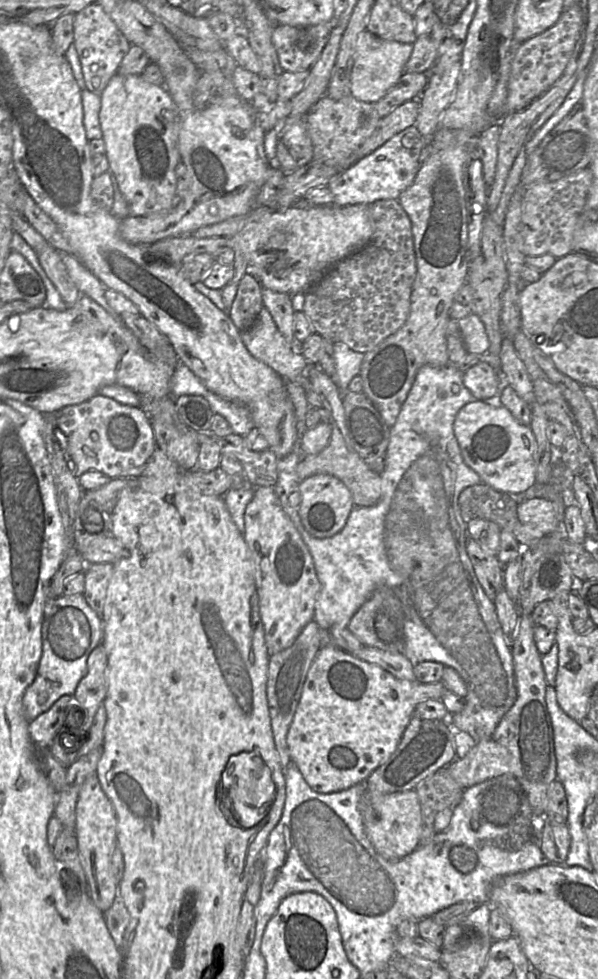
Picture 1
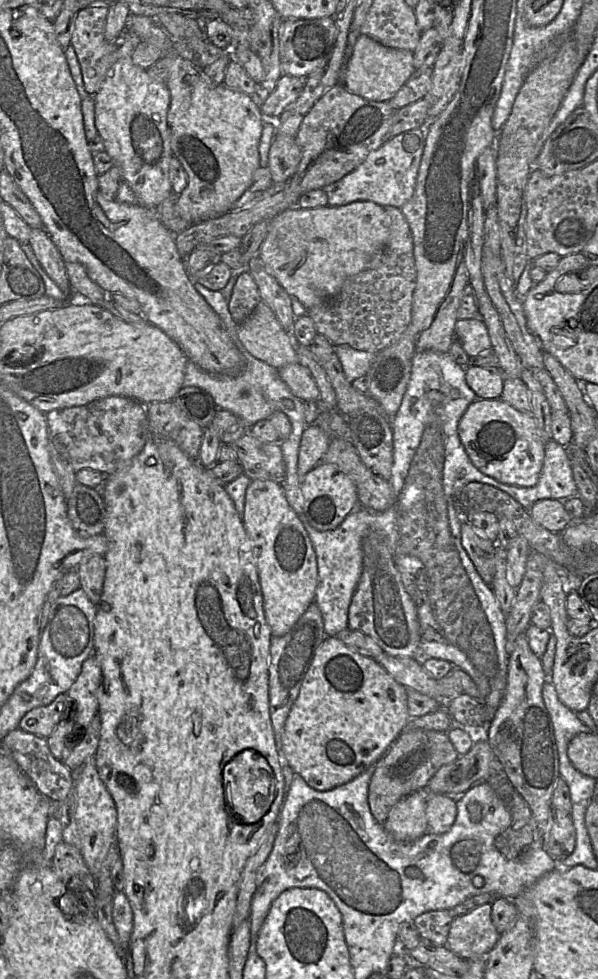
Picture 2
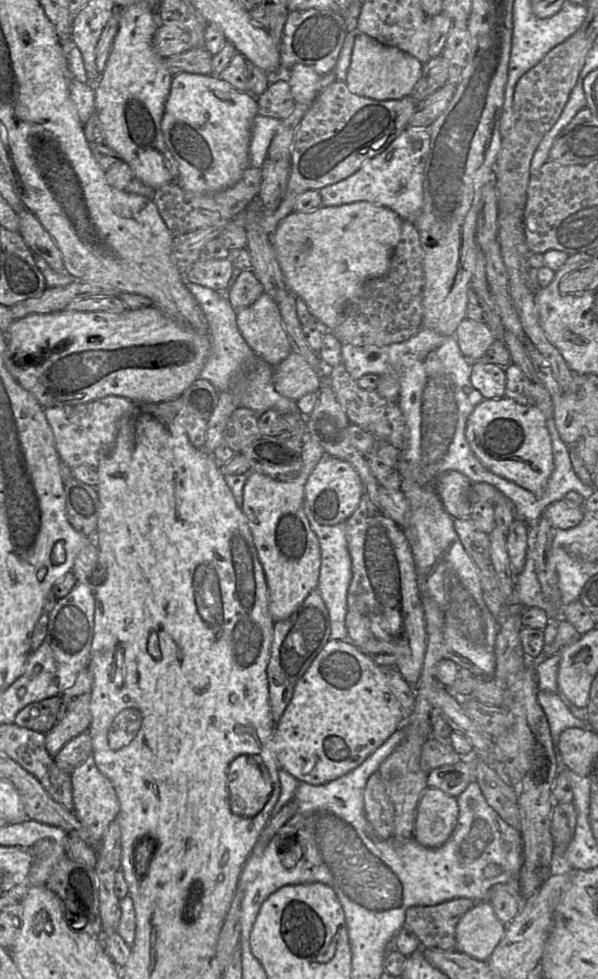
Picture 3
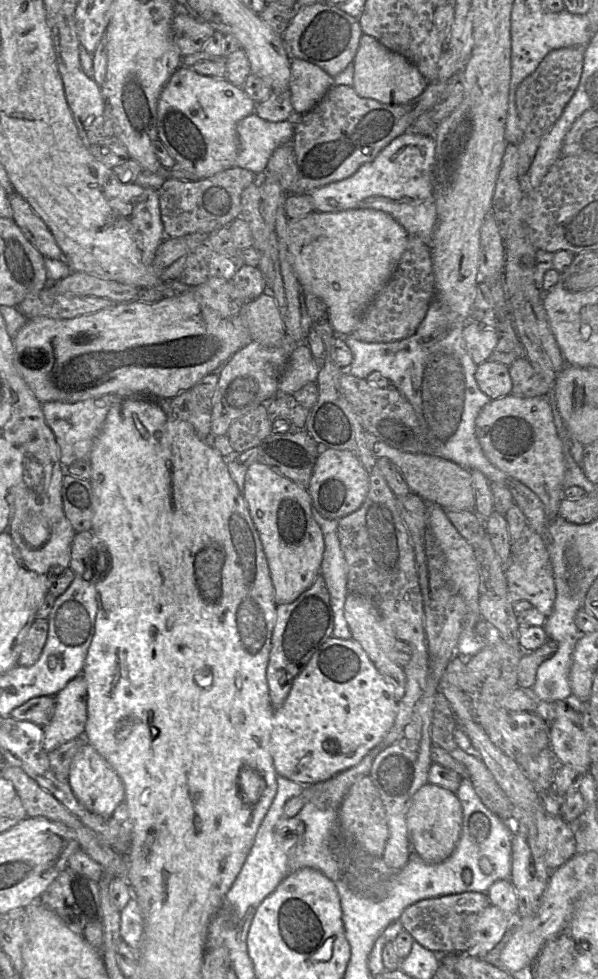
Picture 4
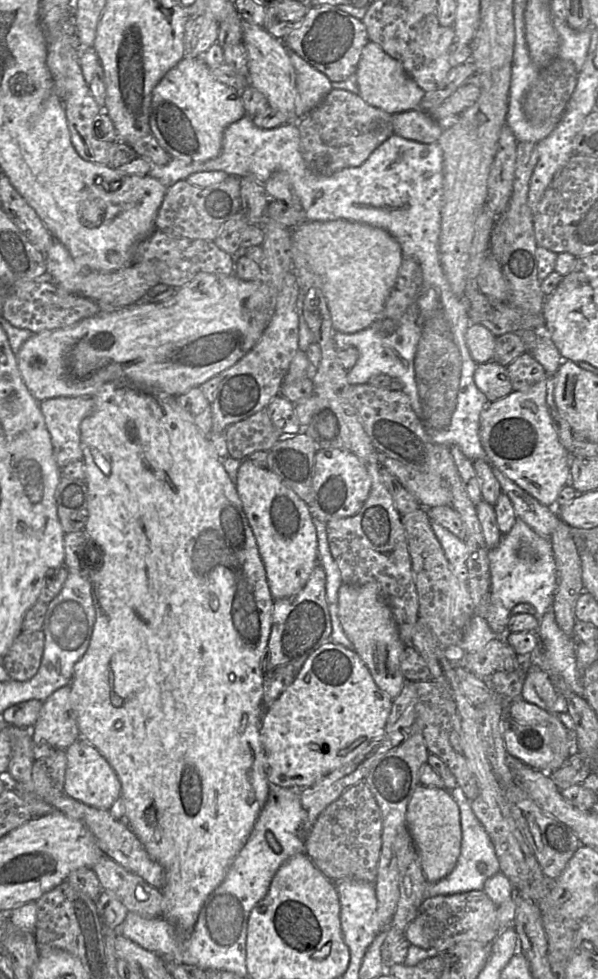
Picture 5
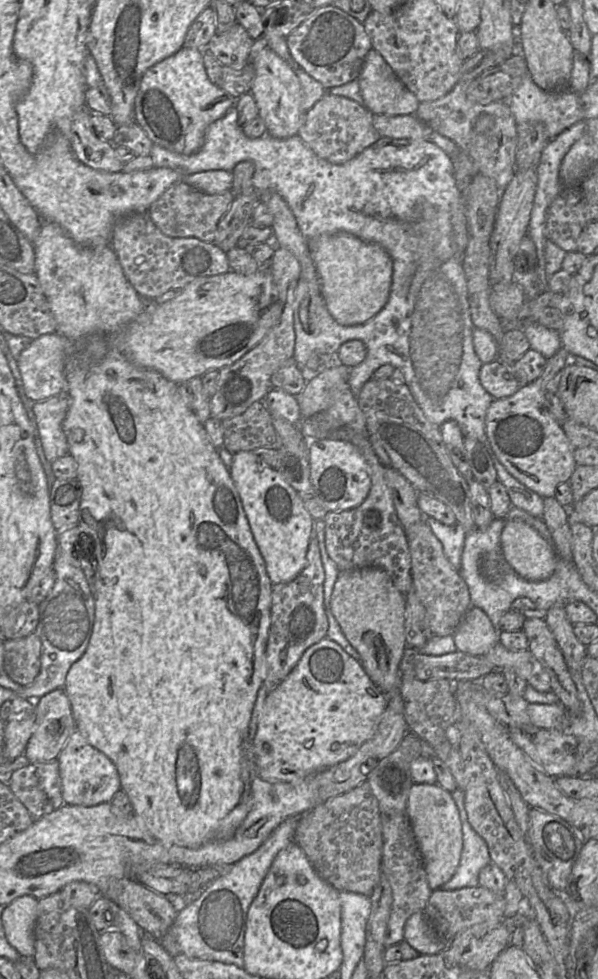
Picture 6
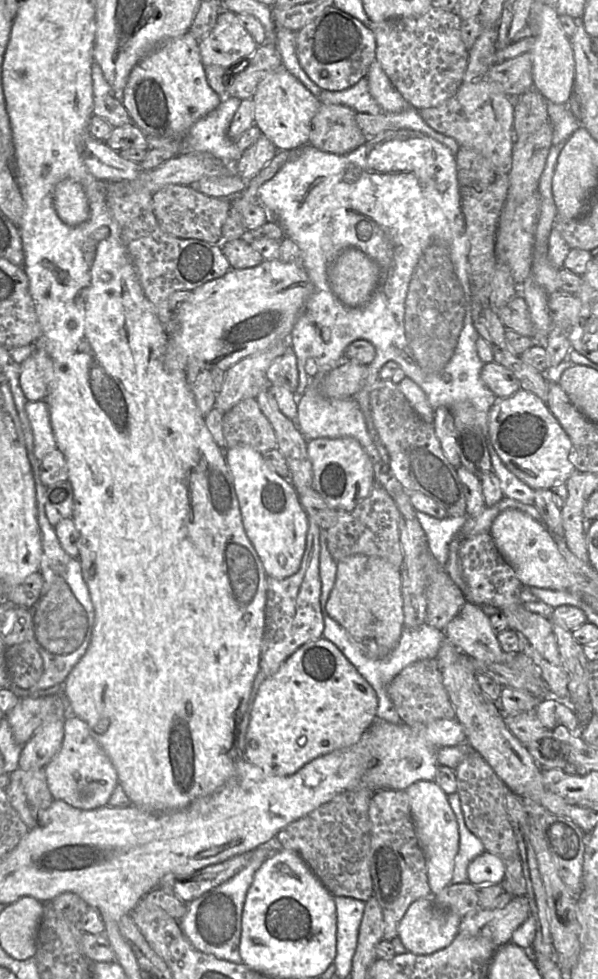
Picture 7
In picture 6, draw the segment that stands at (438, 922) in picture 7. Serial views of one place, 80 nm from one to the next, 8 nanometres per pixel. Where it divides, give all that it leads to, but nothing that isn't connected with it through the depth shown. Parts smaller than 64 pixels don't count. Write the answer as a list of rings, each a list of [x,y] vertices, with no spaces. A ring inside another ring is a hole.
[[[424,911],[412,914],[404,925],[404,940],[419,954],[436,954],[448,947]]]

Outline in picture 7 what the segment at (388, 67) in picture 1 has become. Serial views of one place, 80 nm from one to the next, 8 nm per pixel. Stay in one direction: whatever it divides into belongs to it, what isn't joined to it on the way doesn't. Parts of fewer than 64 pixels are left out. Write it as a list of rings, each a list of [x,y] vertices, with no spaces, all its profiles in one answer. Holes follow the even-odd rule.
[[[375,60],[366,75],[371,96],[383,112],[397,113],[410,105],[402,94],[393,86],[378,60]]]

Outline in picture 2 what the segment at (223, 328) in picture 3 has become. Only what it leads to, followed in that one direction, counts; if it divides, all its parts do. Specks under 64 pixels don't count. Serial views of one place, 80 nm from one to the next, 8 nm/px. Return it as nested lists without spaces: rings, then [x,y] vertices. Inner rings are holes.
[[[192,278],[192,284],[196,291],[205,299],[224,323],[227,332],[243,356],[244,367],[240,373],[235,375],[216,375],[208,373],[200,369],[195,363],[188,361],[185,368],[182,387],[195,386],[203,389],[211,395],[218,409],[232,412],[246,423],[250,424],[250,426],[254,425],[259,420],[268,419],[270,415],[277,412],[282,412],[289,418],[292,425],[291,433],[281,445],[286,475],[285,479],[280,484],[284,490],[286,499],[294,512],[299,518],[300,516],[306,517],[304,511],[304,498],[297,474],[300,441],[302,434],[307,427],[304,416],[305,402],[292,393],[287,384],[279,376],[278,369],[255,358],[244,348],[237,335],[237,323],[233,320],[228,309],[228,301],[222,295],[221,291],[210,290],[201,285],[194,278]]]

